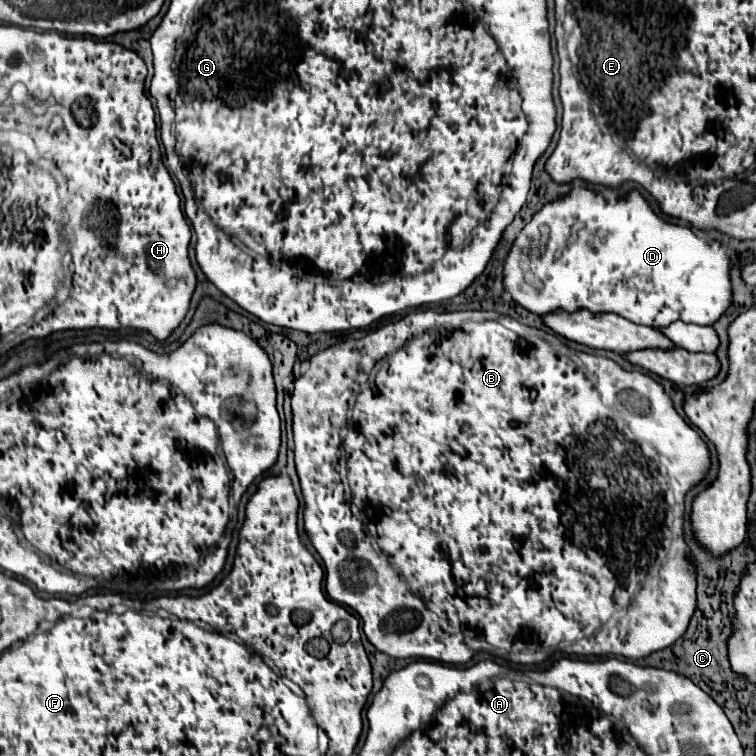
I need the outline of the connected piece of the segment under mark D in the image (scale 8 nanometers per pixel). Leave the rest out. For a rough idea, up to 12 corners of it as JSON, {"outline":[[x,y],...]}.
{"outline":[[637,188],[543,204],[503,264],[537,316],[713,326],[729,252]]}

